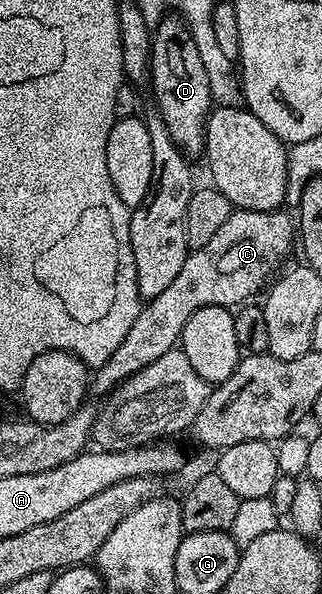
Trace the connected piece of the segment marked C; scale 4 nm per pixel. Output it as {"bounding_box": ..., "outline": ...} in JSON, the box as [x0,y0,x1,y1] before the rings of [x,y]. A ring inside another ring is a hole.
{"bounding_box":[89,210,296,397],"outline":[[[234,210],[204,246],[189,253],[174,281],[161,294],[156,294],[156,298],[143,303],[136,322],[132,322],[132,330],[128,330],[128,338],[116,348],[116,354],[104,366],[93,369],[89,391],[105,397],[132,378],[132,374],[144,370],[144,366],[152,366],[156,358],[179,347],[184,326],[196,310],[204,310],[204,306],[233,309],[257,297],[254,295],[258,291],[259,295],[283,267],[282,259],[293,244],[295,247],[296,224],[289,211]]]}

